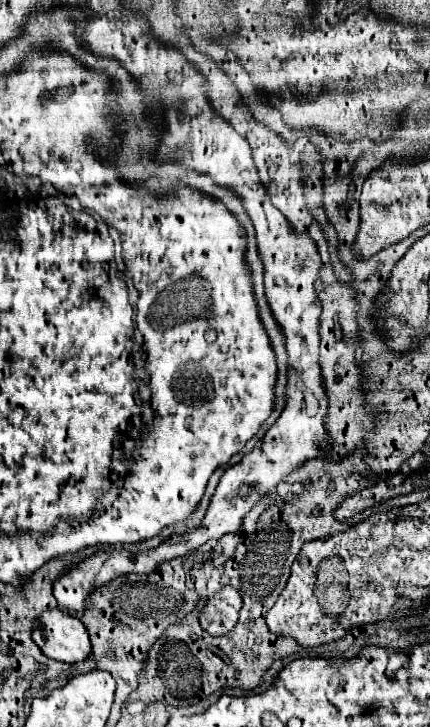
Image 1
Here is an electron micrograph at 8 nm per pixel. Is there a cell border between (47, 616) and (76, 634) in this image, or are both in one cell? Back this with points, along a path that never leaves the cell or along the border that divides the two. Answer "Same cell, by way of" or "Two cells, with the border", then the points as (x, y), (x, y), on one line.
Same cell, by way of (67, 629)

